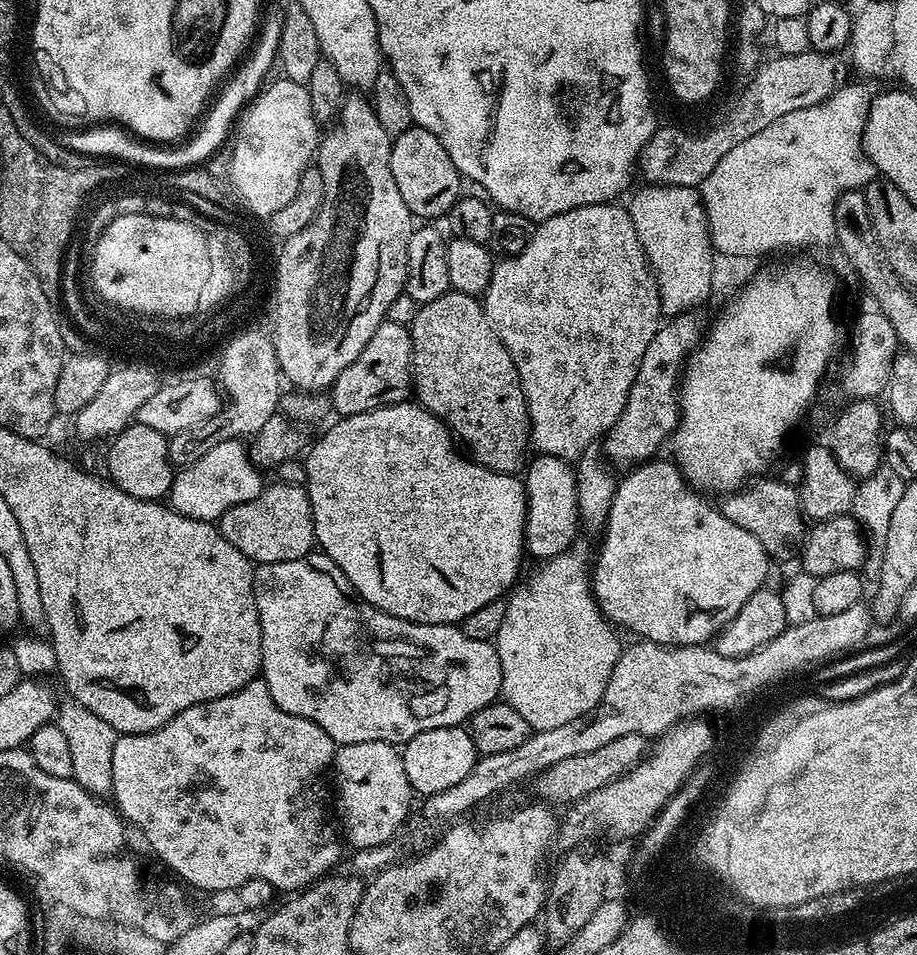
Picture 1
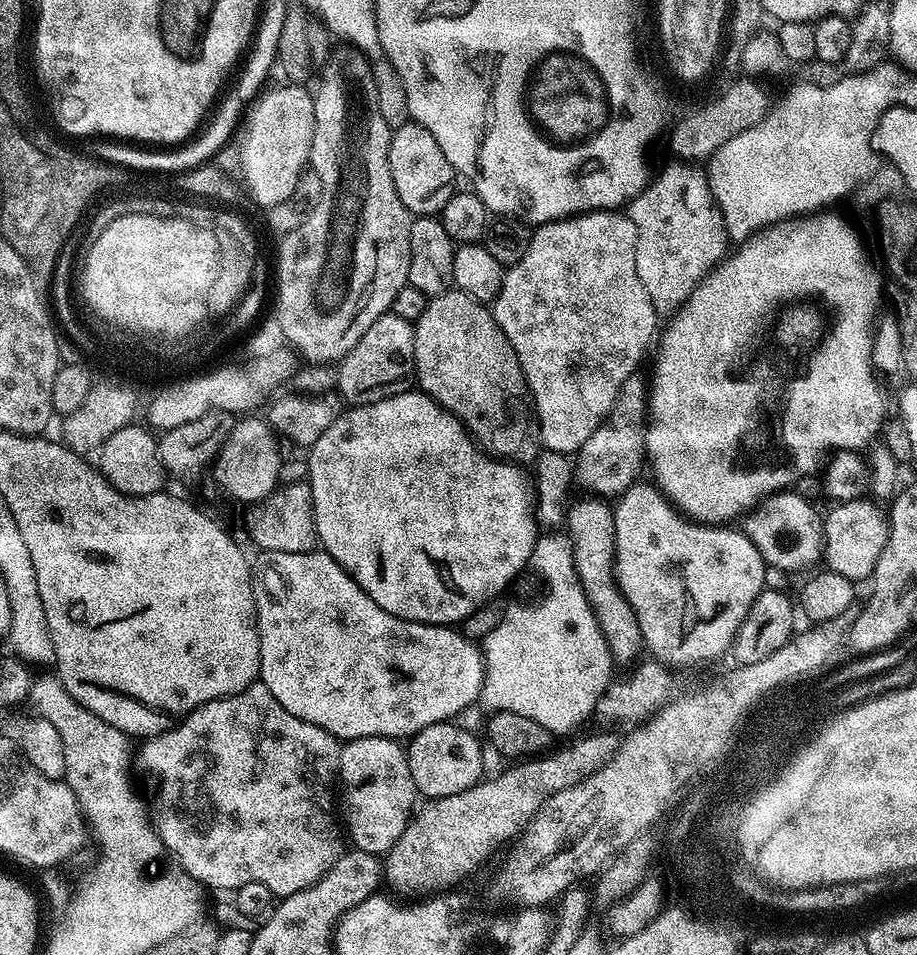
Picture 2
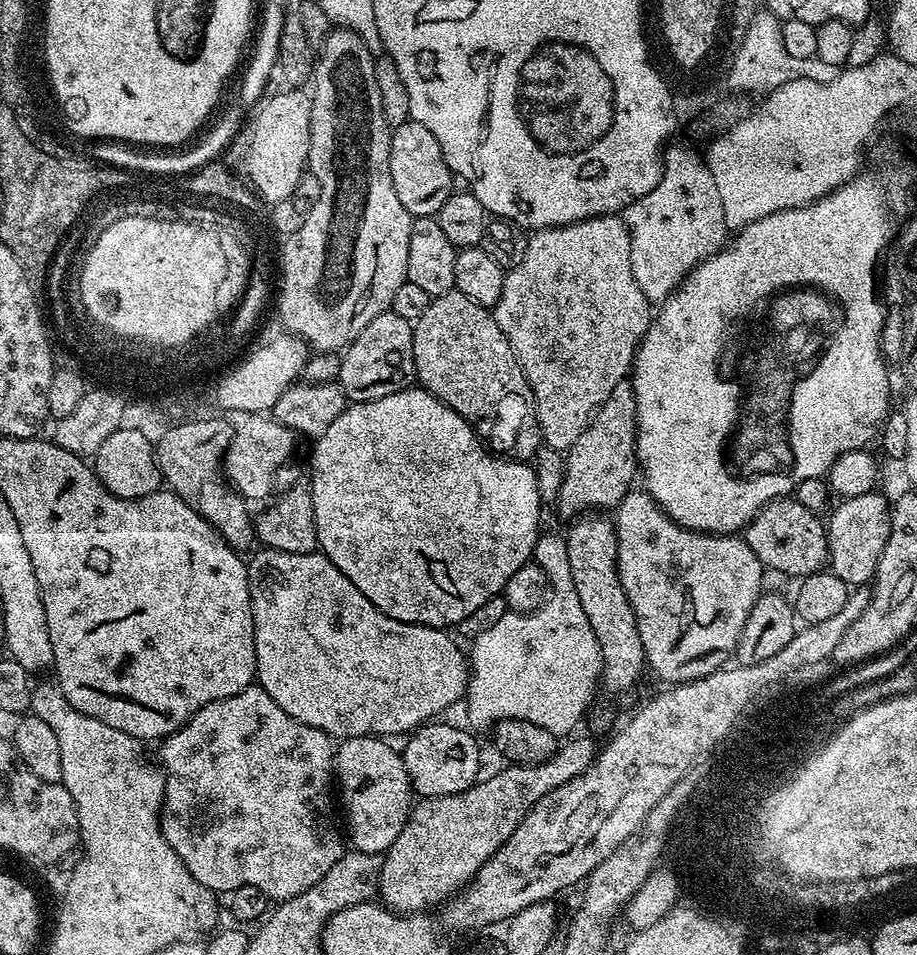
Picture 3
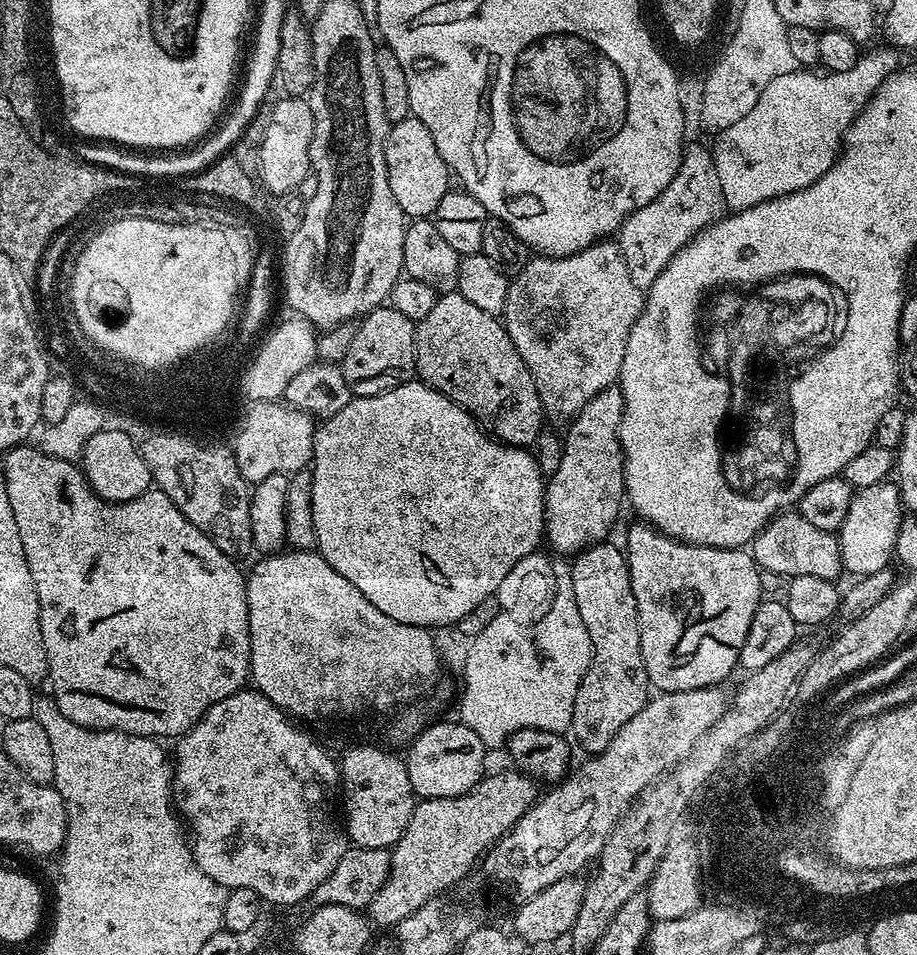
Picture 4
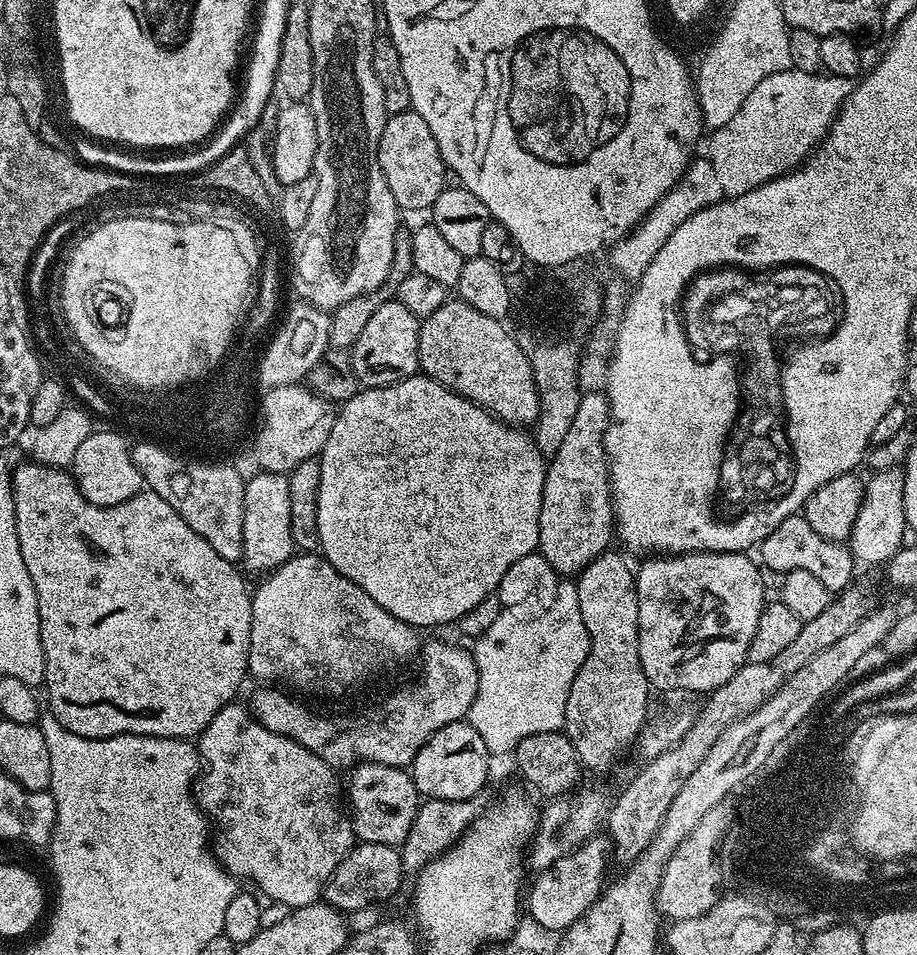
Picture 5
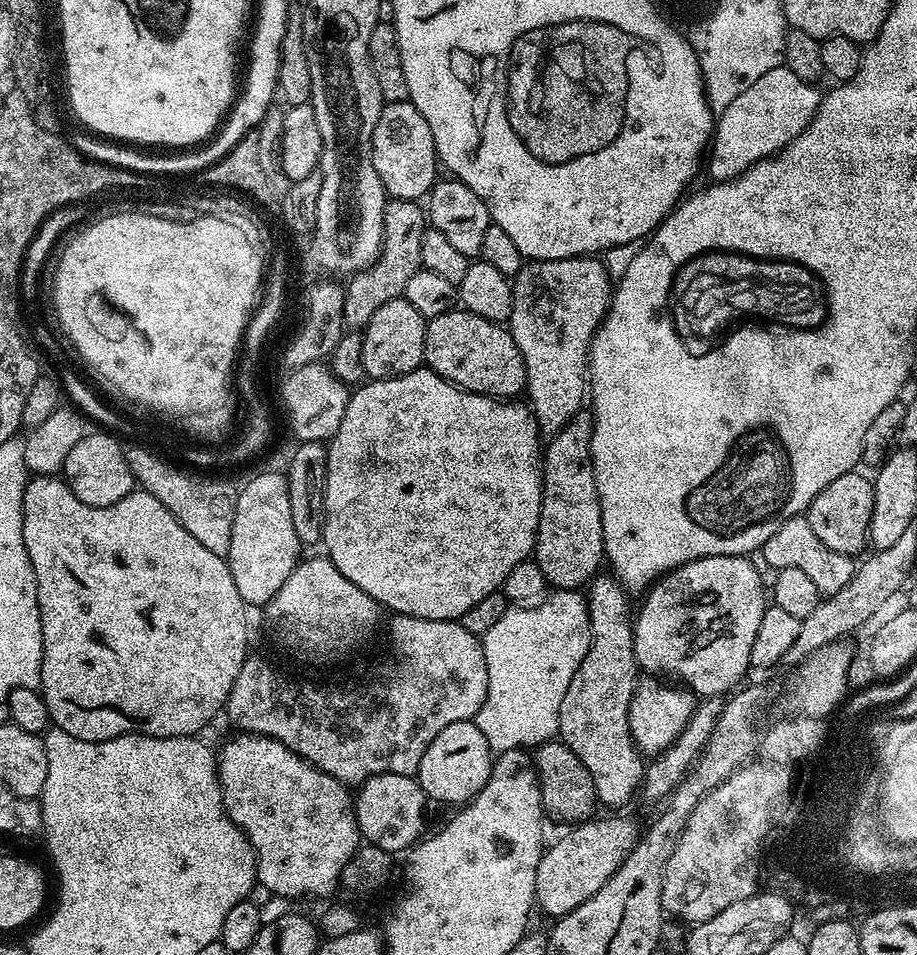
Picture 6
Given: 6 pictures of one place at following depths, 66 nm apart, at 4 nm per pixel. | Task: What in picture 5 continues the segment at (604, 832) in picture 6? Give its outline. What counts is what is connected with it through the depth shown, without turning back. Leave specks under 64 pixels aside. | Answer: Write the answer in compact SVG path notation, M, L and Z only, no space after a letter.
M593 838L584 841L575 848L569 856L564 856L554 866L539 873L532 884L532 893L526 896L526 912L532 915L532 920L540 928L548 932L563 933L574 922L582 919L588 913L589 906L600 897L605 887L604 875L610 864L610 844L607 839Z

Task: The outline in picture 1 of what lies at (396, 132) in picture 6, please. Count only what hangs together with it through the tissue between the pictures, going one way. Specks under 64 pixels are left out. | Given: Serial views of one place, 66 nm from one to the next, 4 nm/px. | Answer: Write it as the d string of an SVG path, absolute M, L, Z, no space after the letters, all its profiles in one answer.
M407 128L401 136L392 141L390 154L390 174L394 174L394 182L398 182L398 194L402 194L402 202L410 209L413 217L425 216L425 221L432 222L435 216L447 217L454 202L460 199L460 171L450 162L450 154L446 154L446 146L438 142L434 134L425 128Z

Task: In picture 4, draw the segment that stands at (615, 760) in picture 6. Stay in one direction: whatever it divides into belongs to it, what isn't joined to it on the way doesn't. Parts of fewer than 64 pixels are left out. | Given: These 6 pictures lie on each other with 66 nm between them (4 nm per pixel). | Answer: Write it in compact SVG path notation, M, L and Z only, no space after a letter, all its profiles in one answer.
M608 543L591 544L570 564L578 614L582 614L582 622L586 622L592 643L592 665L586 670L574 698L570 732L588 754L606 750L616 732L650 699L638 626L638 602L634 602L628 557Z

